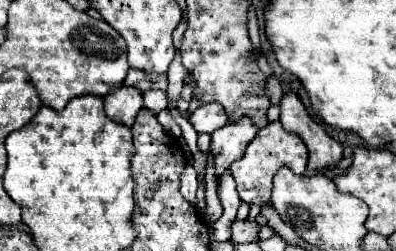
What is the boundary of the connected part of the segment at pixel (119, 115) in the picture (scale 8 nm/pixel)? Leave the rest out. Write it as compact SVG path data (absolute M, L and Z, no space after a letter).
M120 85L114 87L106 97L104 97L104 109L106 115L112 121L118 121L122 125L132 125L138 109L142 107L142 95L138 89L128 87L128 85Z

